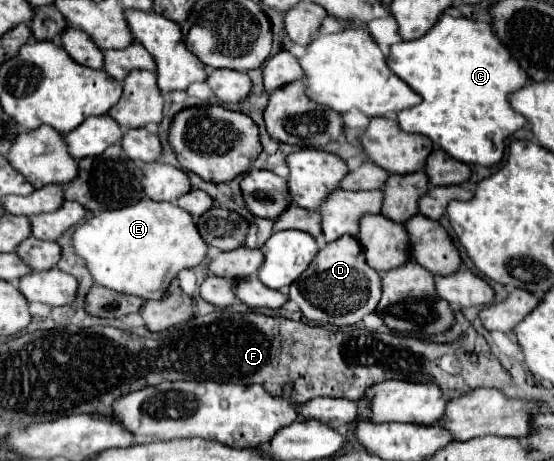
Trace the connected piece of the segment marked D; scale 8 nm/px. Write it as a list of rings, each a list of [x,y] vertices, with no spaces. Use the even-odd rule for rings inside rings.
[[[342,236],[326,244],[304,274],[290,286],[290,300],[300,306],[308,320],[336,326],[352,326],[374,312],[380,294],[380,276],[366,264],[362,248],[354,236]]]

